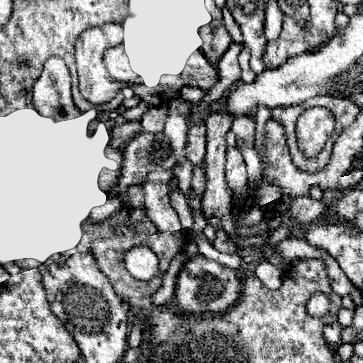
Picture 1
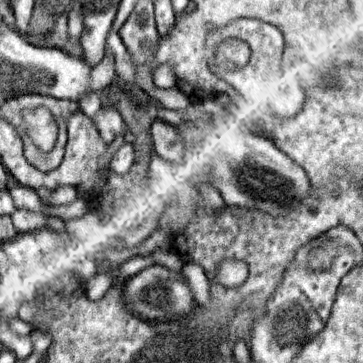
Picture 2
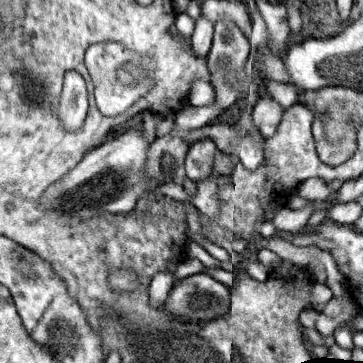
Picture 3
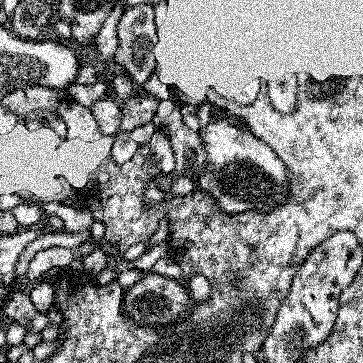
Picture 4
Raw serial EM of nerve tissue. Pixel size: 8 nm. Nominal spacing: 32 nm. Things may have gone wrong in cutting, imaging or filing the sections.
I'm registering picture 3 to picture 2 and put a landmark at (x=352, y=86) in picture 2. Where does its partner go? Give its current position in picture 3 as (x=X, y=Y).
(x=12, y=100)

